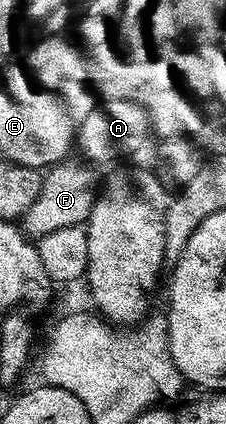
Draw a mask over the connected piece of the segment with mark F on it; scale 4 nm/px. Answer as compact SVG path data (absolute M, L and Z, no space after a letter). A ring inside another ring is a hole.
M81 161L69 162L54 163L42 174L35 205L31 205L31 209L27 209L27 213L19 220L21 230L33 241L43 238L47 233L55 233L55 229L82 226L89 218L99 194L99 179L97 183L97 175L93 172L96 170Z

